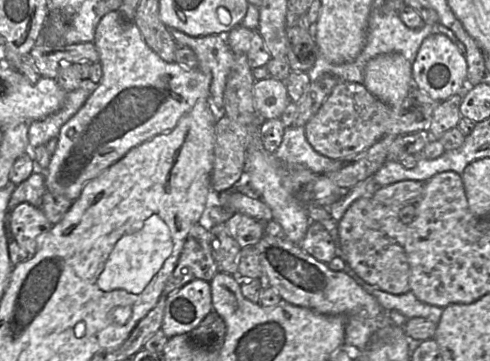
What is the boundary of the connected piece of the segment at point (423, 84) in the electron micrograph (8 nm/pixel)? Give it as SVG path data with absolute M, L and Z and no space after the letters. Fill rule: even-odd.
M433 33L425 38L412 64L414 87L419 88L432 99L443 102L462 91L467 71L465 55L455 43L441 33Z

